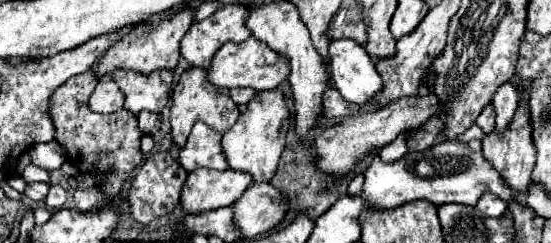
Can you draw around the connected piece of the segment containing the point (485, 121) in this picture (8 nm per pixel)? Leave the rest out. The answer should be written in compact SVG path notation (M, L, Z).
M487 104L485 108L483 108L483 112L479 114L479 118L477 118L477 126L481 126L481 130L485 132L485 134L489 134L489 132L493 132L493 116L495 116L495 112L493 112L493 106L491 104Z

